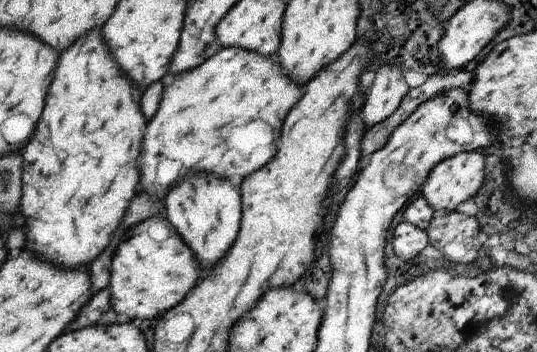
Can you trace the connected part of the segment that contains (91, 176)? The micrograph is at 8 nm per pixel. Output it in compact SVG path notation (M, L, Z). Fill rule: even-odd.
M100 26L88 30L88 34L84 34L82 38L76 38L76 42L72 46L68 46L68 50L64 50L60 56L60 66L56 66L56 82L52 82L52 90L48 90L48 102L44 102L44 118L40 118L40 126L36 126L36 134L32 134L32 140L28 140L28 144L22 150L22 198L20 198L20 212L24 214L24 222L26 222L26 238L30 240L26 244L28 250L36 250L36 254L44 254L44 258L52 258L52 262L60 262L62 266L68 268L76 268L78 264L88 264L90 260L94 260L100 250L108 244L110 234L114 232L114 228L120 224L120 220L124 218L124 210L128 208L130 198L134 196L134 192L138 192L140 180L138 180L138 156L140 156L140 144L142 144L142 128L146 124L138 102L140 102L140 90L136 90L136 86L120 76L118 72L122 72L122 68L118 68L118 62L114 60L114 56L110 54L106 42L102 42L102 34L100 34Z

